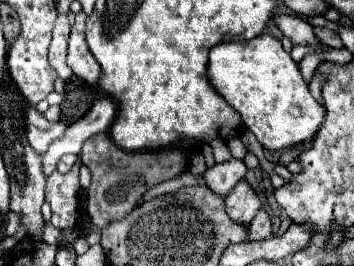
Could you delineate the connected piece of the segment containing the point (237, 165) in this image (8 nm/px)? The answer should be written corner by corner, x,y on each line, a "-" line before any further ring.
230,159
230,161
224,161
224,163
216,163
214,167
206,169
204,173
204,179
206,179
206,185
218,193
218,195
226,195
244,175
246,175
246,163
242,159

